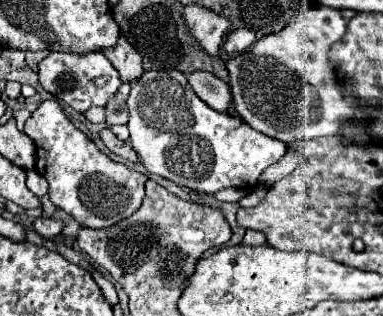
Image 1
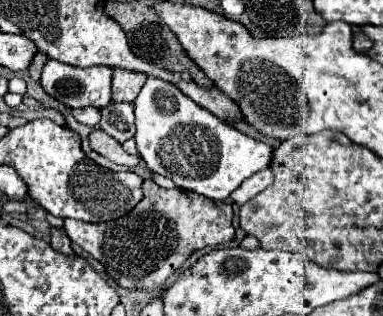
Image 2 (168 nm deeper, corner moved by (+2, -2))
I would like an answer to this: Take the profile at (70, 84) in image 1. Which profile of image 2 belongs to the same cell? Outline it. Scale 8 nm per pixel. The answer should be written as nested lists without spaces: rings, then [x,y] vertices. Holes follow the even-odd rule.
[[[49,58],[41,74],[41,86],[49,96],[53,96],[55,100],[63,102],[69,108],[85,108],[85,106],[105,108],[111,102],[111,78],[113,78],[113,70],[107,66],[77,68]]]

